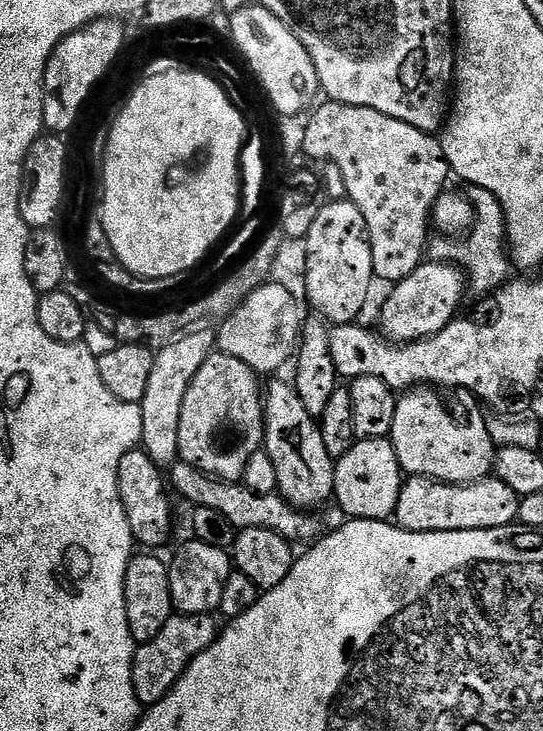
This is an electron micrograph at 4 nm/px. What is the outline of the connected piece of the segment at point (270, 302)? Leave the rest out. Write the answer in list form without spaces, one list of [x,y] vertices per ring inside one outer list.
[[[267,282],[245,296],[224,320],[215,347],[230,358],[246,362],[257,374],[276,372],[284,363],[293,359],[306,323],[302,304],[285,287]]]

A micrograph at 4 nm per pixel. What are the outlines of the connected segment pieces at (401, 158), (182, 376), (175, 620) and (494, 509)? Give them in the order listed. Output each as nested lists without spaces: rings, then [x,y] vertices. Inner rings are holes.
[[[324,102],[306,122],[303,151],[316,160],[329,160],[344,179],[347,199],[355,202],[358,210],[362,210],[372,251],[373,277],[377,281],[399,282],[414,274],[414,270],[426,260],[424,243],[428,240],[430,209],[436,197],[445,191],[447,184],[444,183],[450,177],[443,143],[433,133],[418,130],[406,122],[398,122],[398,118],[378,114],[378,110]]]
[[[203,339],[195,340],[189,346],[182,345],[174,348],[176,360],[168,352],[158,356],[158,366],[153,367],[148,379],[148,389],[143,400],[140,401],[142,418],[142,430],[144,439],[142,441],[143,451],[147,452],[153,460],[165,462],[164,460],[176,460],[178,456],[178,422],[182,414],[182,402],[186,398],[186,390],[190,382],[196,377],[196,369],[206,362],[210,355],[210,348]]]
[[[173,614],[150,638],[150,642],[139,645],[136,649],[136,656],[132,659],[132,677],[134,678],[134,690],[141,705],[151,706],[156,704],[173,686],[178,678],[190,666],[190,662],[198,654],[202,654],[216,640],[218,627],[212,621],[211,615],[207,616],[186,616]]]
[[[408,476],[401,483],[394,520],[411,532],[461,532],[486,530],[517,523],[521,496],[506,482],[489,478],[473,484],[443,484],[428,476]]]

